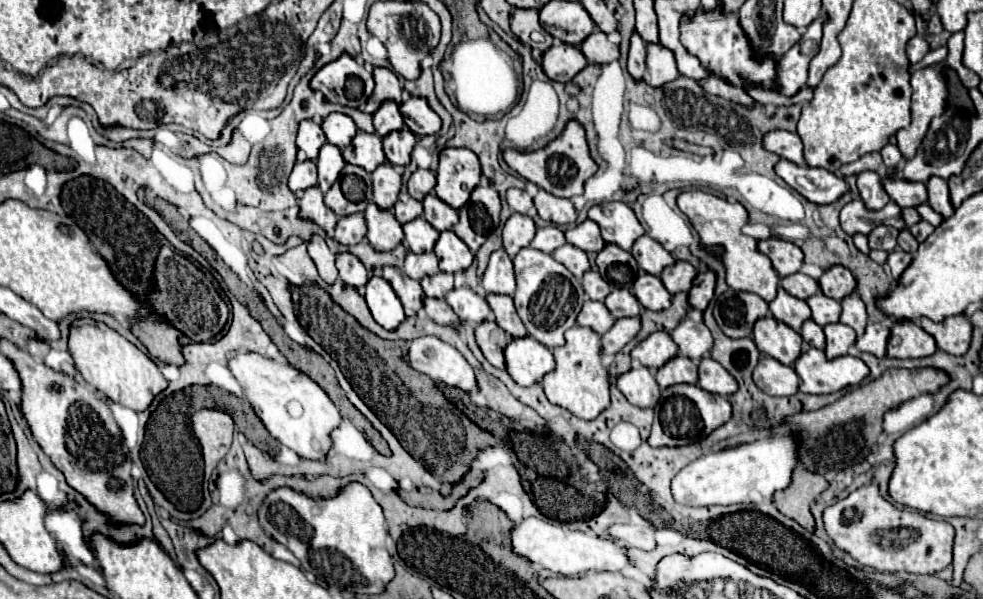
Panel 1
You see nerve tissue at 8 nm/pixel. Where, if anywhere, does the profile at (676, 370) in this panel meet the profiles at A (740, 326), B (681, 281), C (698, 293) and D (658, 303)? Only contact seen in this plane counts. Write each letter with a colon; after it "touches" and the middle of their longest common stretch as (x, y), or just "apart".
A: apart
B: apart
C: apart
D: apart

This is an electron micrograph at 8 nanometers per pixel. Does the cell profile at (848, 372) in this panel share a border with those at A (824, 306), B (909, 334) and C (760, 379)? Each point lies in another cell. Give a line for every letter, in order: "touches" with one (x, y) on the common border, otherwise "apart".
A: apart
B: apart
C: touches (798, 377)

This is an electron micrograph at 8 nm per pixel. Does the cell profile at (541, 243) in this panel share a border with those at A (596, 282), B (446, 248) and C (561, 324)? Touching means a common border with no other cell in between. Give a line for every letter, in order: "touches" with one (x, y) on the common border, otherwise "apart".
A: apart
B: apart
C: touches (540, 250)

